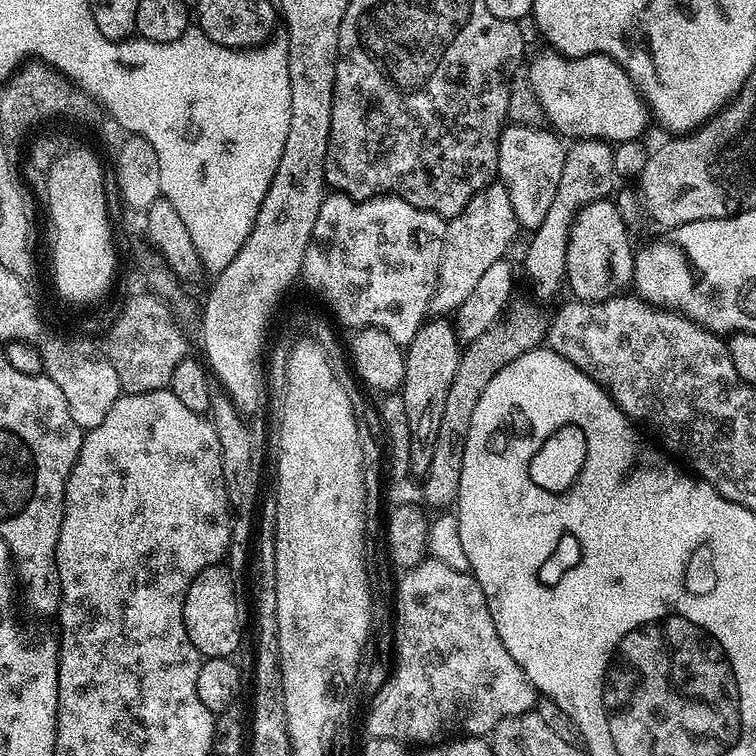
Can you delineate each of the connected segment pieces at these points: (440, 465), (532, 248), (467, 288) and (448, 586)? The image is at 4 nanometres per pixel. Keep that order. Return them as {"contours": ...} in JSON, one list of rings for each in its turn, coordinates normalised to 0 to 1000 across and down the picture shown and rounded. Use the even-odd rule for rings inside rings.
{"contours":[[[[698,402],[685,403],[671,418],[672,414],[657,423],[648,438],[638,442],[638,447],[627,447],[620,455],[612,456],[606,489],[601,489],[601,505],[590,521],[590,538],[585,548],[585,560],[579,563],[574,602],[569,606],[566,627],[558,635],[561,656],[577,671],[577,675],[591,673],[603,665],[611,632],[614,586],[622,574],[622,553],[627,553],[627,537],[632,537],[632,526],[638,526],[638,516],[643,516],[648,500],[653,500],[653,495],[659,495],[664,484],[680,479],[680,474],[696,468],[704,460],[716,459],[725,438],[722,418]]],[[[767,183],[750,192],[743,235],[738,235],[738,251],[733,251],[733,267],[728,267],[728,278],[722,278],[717,299],[702,308],[704,319],[693,333],[693,354],[717,388],[730,388],[747,369],[751,307],[757,303],[763,280],[782,265],[806,263],[816,253],[816,238],[812,196],[806,187]]],[[[652,241],[627,257],[611,283],[597,287],[589,295],[585,341],[582,353],[574,360],[567,414],[577,421],[602,414],[603,407],[611,405],[611,399],[616,399],[616,393],[627,385],[627,377],[638,369],[638,361],[647,352],[653,352],[653,347],[668,343],[667,332],[676,325],[683,307],[688,306],[680,272],[675,272],[675,262],[665,243]]],[[[562,738],[553,749],[538,753],[533,758],[529,774],[521,778],[521,799],[524,794],[524,815],[521,813],[521,877],[515,888],[508,906],[491,922],[487,937],[487,974],[495,976],[521,976],[536,987],[561,987],[578,976],[591,975],[594,971],[612,971],[619,976],[640,976],[653,966],[653,960],[671,947],[684,947],[692,942],[702,942],[709,935],[712,917],[708,907],[696,897],[690,881],[680,876],[675,860],[664,854],[664,844],[659,844],[659,833],[653,829],[653,817],[648,817],[648,802],[643,802],[643,786],[638,775],[624,763],[623,755],[599,754],[590,749],[590,743],[579,743]]]]}

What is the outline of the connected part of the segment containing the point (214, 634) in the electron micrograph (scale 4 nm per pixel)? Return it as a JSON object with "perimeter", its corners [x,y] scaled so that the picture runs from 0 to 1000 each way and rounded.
{"perimeter":[[[300,745],[272,749],[257,770],[251,770],[251,780],[246,780],[243,798],[243,821],[246,839],[251,839],[251,849],[265,862],[266,869],[300,868],[311,869],[317,857],[317,799],[312,795],[315,767],[307,762]]]}

